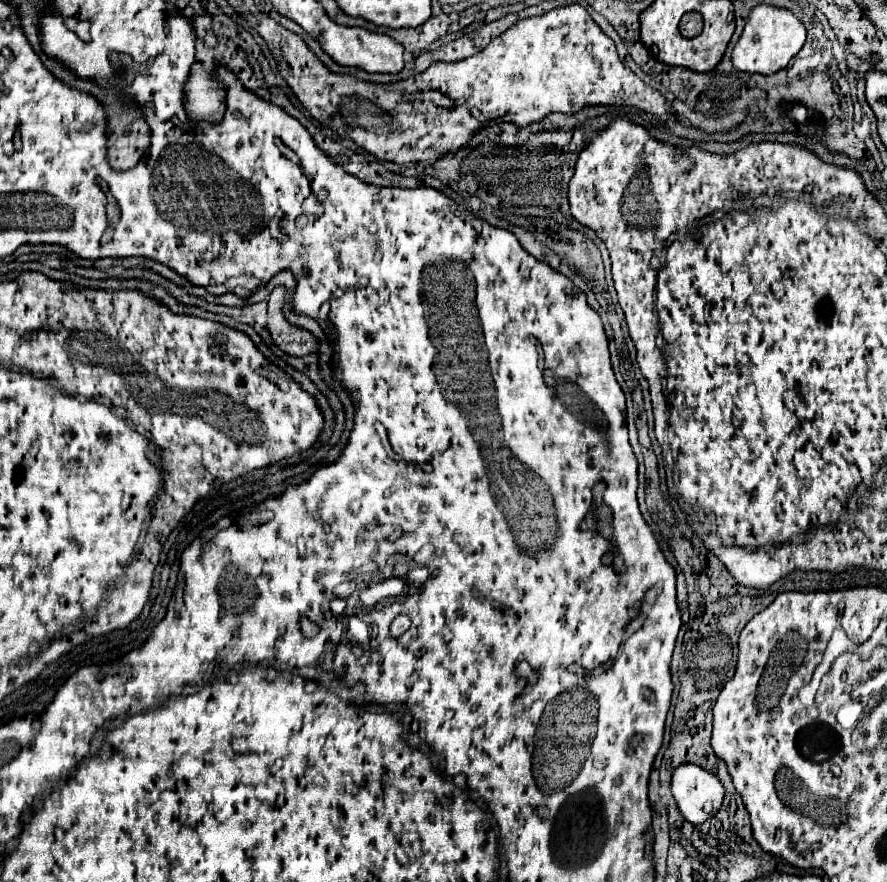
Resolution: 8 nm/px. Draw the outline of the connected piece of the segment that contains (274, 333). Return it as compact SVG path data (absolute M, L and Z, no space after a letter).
M277 286L269 296L269 308L267 308L267 330L271 334L271 340L275 346L279 346L289 356L305 356L315 352L317 340L295 326L291 326L283 316L283 304L285 304L285 290Z

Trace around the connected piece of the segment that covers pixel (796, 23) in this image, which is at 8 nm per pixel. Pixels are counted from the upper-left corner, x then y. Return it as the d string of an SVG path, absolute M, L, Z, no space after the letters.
M759 4L751 10L745 30L733 48L733 66L735 70L749 74L763 74L763 76L775 74L781 68L785 68L789 60L803 48L805 34L807 32L803 22L791 10Z

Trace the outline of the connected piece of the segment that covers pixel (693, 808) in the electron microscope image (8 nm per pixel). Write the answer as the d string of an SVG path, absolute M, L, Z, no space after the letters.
M681 764L675 768L671 790L679 810L695 826L713 818L719 812L725 796L721 780L693 764Z

